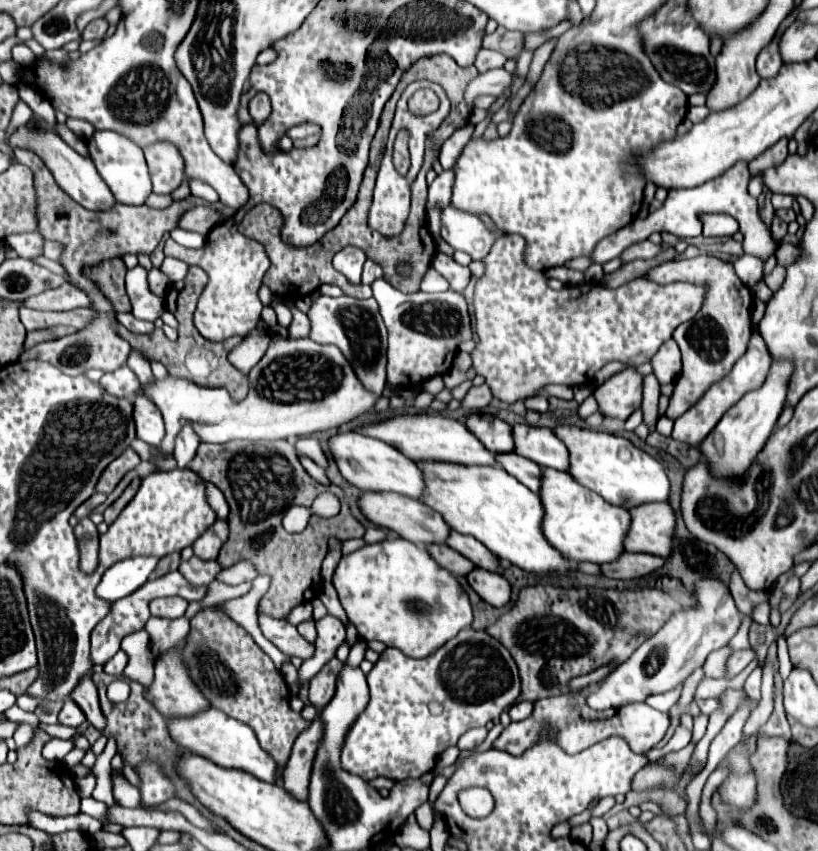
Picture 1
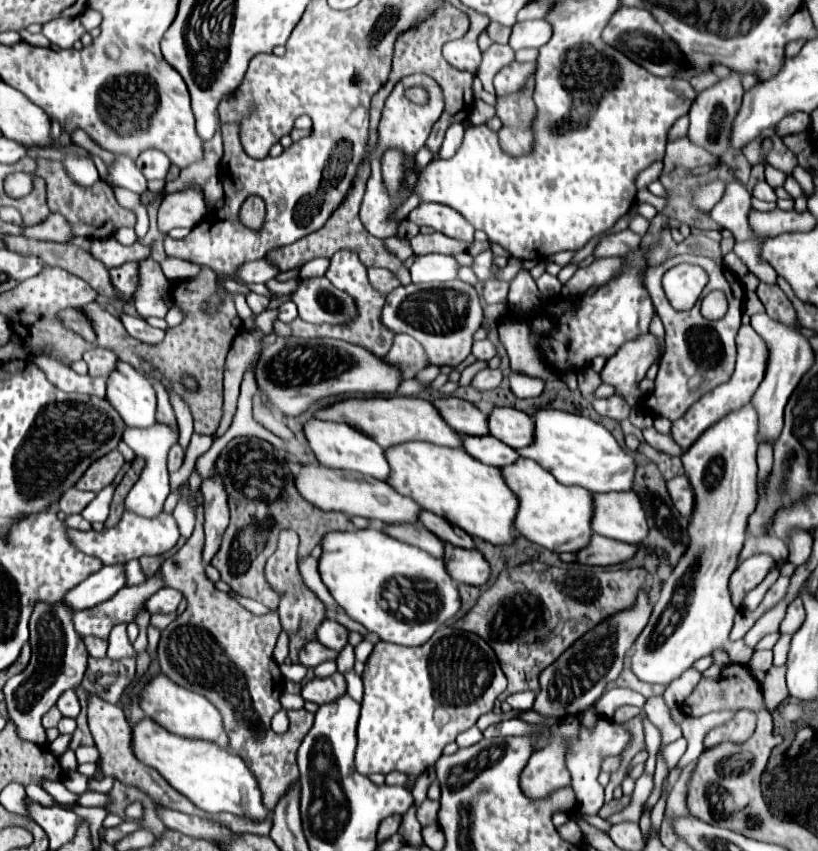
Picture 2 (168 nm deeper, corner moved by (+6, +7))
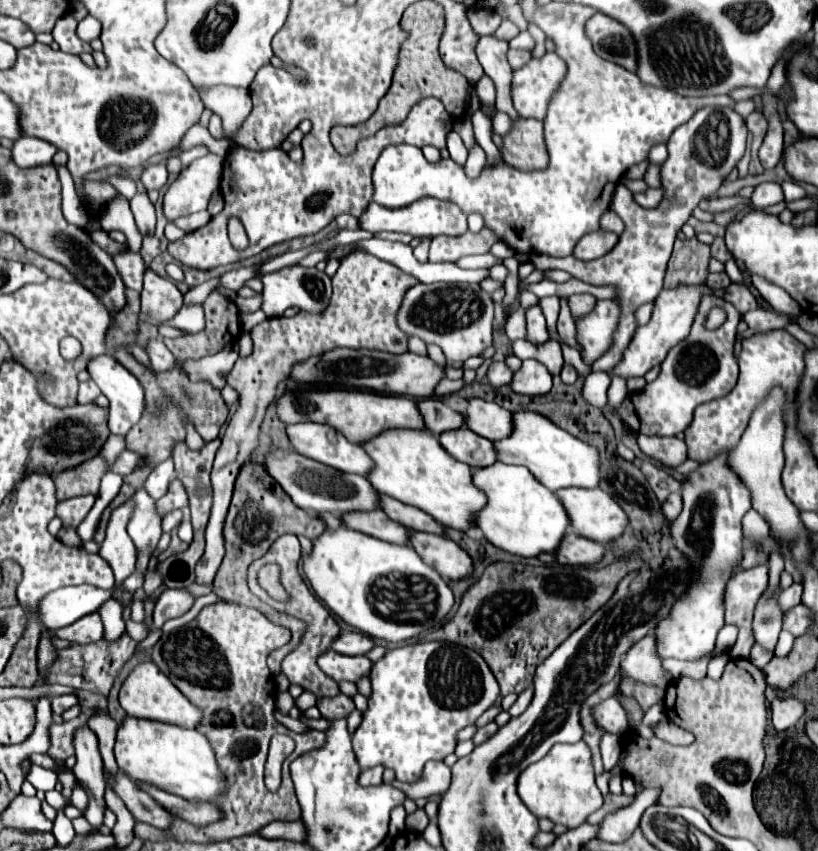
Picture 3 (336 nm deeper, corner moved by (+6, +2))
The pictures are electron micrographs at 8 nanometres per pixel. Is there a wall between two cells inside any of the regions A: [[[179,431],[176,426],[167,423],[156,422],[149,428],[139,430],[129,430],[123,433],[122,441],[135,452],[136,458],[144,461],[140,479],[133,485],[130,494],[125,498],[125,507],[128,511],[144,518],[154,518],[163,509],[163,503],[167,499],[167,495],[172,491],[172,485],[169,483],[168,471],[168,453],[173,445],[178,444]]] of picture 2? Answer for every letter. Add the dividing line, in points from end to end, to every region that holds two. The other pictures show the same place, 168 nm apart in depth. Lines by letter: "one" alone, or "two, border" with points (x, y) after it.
A: one

